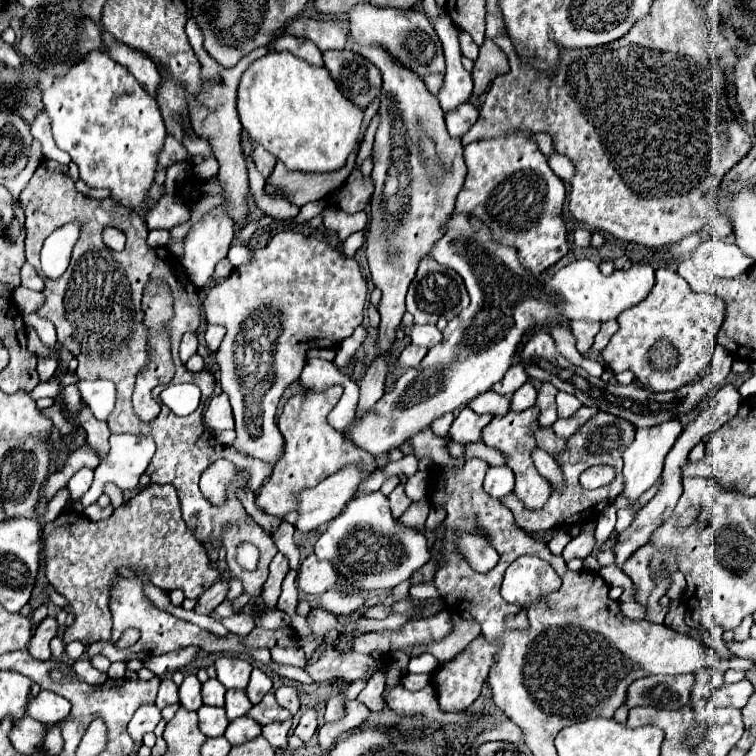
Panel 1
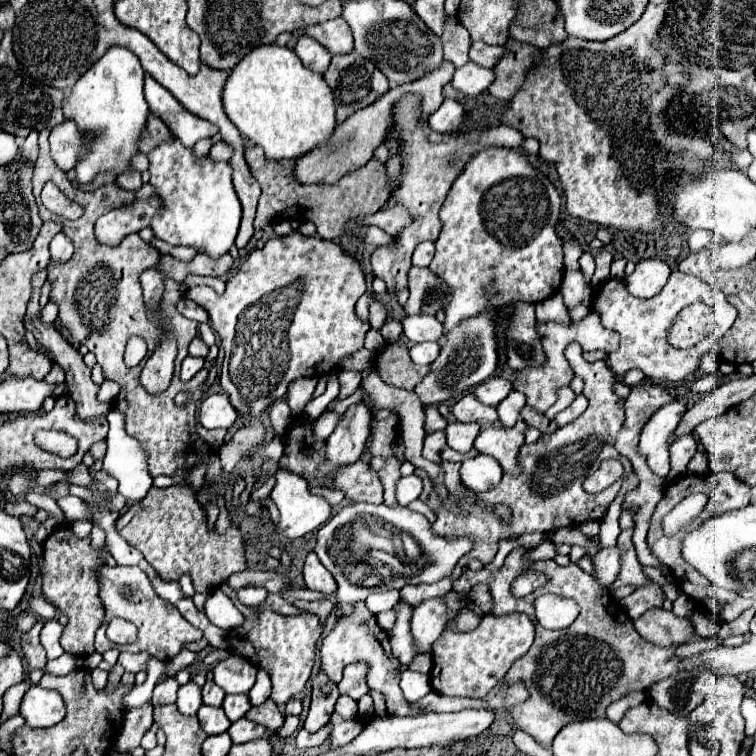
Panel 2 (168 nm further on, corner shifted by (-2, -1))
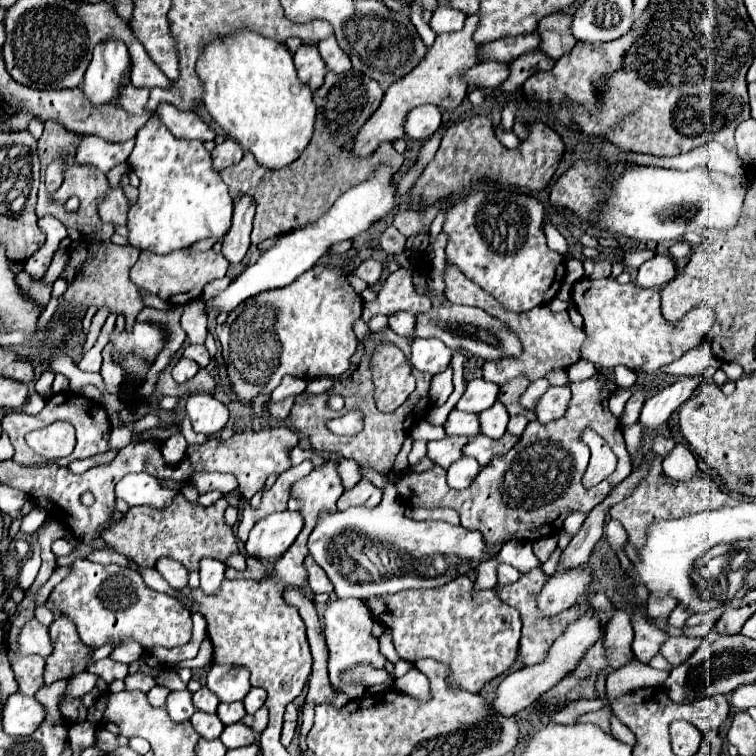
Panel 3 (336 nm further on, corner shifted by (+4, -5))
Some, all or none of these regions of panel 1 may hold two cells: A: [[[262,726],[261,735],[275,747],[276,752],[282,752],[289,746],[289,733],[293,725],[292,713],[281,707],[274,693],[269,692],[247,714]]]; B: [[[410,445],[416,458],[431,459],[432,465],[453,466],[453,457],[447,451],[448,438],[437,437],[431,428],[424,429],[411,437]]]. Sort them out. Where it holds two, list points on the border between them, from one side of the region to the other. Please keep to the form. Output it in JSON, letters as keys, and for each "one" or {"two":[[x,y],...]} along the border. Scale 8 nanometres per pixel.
{"A":{"two":[[291,719],[269,722],[262,726]]},"B":"one"}

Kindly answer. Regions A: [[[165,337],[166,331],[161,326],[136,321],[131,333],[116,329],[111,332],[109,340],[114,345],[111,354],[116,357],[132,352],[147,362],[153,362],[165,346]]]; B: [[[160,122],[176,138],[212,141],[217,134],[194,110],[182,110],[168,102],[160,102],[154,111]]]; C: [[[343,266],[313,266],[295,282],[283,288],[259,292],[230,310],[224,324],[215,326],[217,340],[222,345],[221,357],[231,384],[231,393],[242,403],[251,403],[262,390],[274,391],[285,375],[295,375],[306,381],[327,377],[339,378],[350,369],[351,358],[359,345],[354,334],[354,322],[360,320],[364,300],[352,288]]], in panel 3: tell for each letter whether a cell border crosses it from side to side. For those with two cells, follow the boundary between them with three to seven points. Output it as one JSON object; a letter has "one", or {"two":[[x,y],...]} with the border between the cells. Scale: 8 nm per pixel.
{"A":"one","B":"one","C":"one"}

